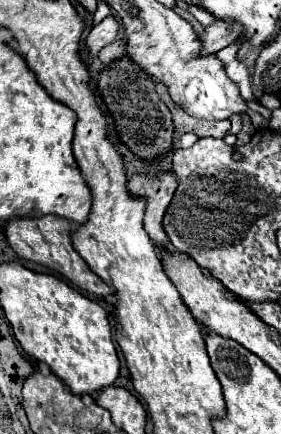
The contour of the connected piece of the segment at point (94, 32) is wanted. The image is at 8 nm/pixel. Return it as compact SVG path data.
M107 16L101 24L93 26L85 38L85 48L89 56L97 56L103 46L111 44L117 38L117 34L119 34L119 22L113 16Z

